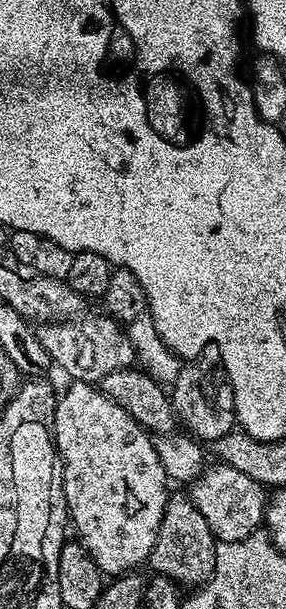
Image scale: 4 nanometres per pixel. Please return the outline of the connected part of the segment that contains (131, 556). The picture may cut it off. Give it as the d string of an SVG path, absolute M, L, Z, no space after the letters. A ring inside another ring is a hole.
M73 381L72 387L65 394L61 393L56 399L56 410L52 413L51 427L52 436L56 444L56 452L60 455L62 463L62 473L64 475L64 495L66 496L66 504L68 505L68 517L71 525L76 525L78 533L78 541L82 543L90 552L90 556L98 564L100 573L105 576L119 576L135 571L140 565L147 563L152 556L152 549L158 540L158 530L162 524L162 516L164 509L170 497L170 479L165 474L158 452L152 443L153 435L144 427L139 426L130 415L127 414L121 406L114 404L114 400L107 398L103 389L97 388L95 385Z

